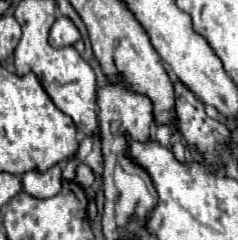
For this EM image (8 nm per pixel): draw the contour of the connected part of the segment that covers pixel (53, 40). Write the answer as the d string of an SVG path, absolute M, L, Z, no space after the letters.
M60 16L52 28L50 28L50 44L54 48L60 48L60 46L70 46L74 42L80 40L80 32L78 28L74 26L74 22L66 16Z

